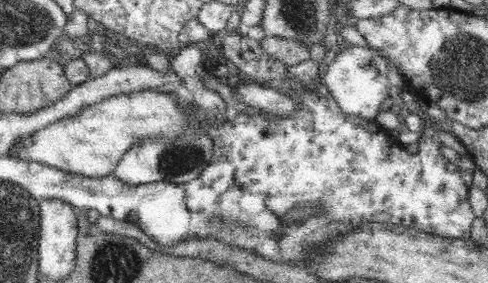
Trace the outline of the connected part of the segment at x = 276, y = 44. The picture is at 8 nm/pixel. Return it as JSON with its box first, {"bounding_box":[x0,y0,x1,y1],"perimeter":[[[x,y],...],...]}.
{"bounding_box":[259,36,310,66],"perimeter":[[[266,36],[259,41],[264,53],[276,61],[288,66],[302,63],[310,58],[310,47],[302,45],[295,39],[282,39],[275,36]]]}

